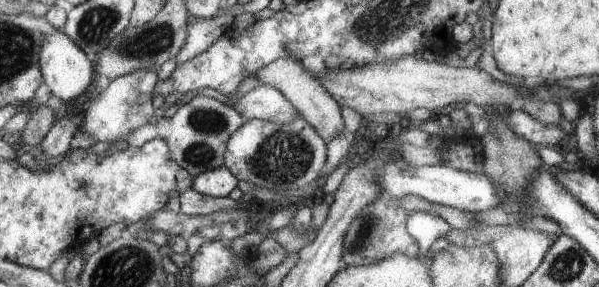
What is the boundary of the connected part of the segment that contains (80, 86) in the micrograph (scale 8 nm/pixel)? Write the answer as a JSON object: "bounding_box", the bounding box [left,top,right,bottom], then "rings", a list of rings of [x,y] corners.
{"bounding_box":[40,29,99,103],"rings":[[[54,29],[52,33],[45,34],[40,64],[42,65],[44,81],[50,88],[50,93],[64,103],[83,95],[93,81],[99,81],[95,63],[89,59],[90,56],[65,33],[65,30]]]}

